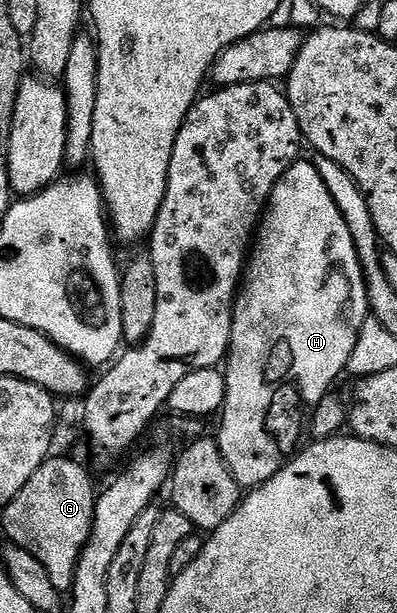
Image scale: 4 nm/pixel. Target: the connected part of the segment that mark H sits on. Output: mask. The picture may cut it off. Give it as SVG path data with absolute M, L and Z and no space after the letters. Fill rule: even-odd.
M296 161L290 169L277 181L271 198L267 200L267 209L263 213L262 220L257 228L257 234L253 239L253 246L249 251L249 258L245 264L241 286L235 297L235 312L231 322L231 340L225 360L225 374L227 376L227 392L223 402L223 410L218 416L219 432L217 438L221 457L225 457L225 465L229 465L229 473L239 482L240 488L250 489L259 487L265 481L269 481L280 469L284 467L288 459L296 454L300 446L299 438L305 435L305 420L308 418L309 409L314 409L325 396L332 390L335 378L346 372L349 365L349 357L353 357L353 345L357 345L357 337L361 333L361 325L369 318L367 305L367 282L361 269L359 254L353 241L353 233L349 233L349 225L337 209L337 201L333 201L333 193L329 193L329 185L321 181L321 173L317 173L314 162Z

